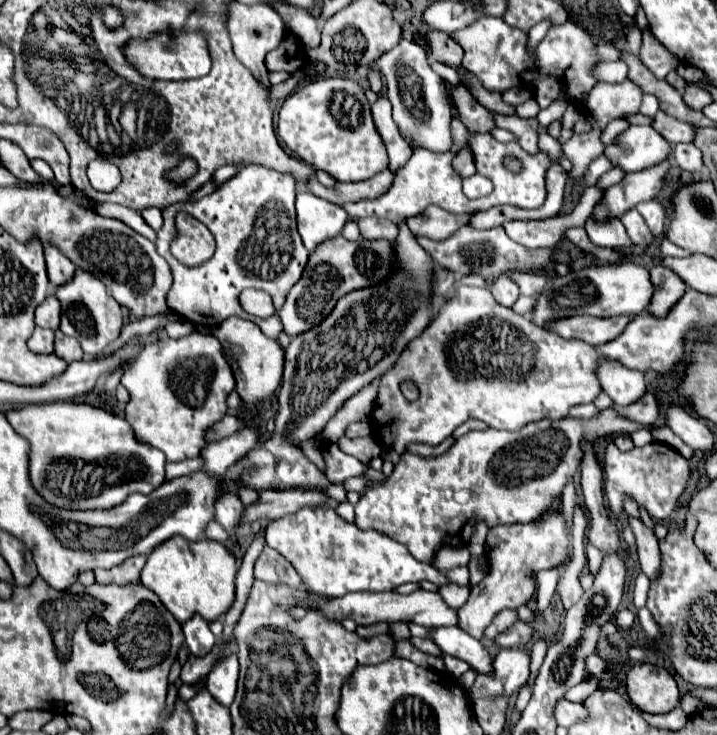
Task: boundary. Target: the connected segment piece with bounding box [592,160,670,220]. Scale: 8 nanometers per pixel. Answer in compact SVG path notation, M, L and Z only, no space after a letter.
M668 160L652 166L648 170L636 172L636 174L626 174L626 178L616 184L610 186L604 192L604 198L596 204L592 216L596 220L606 220L606 218L620 218L624 212L628 212L630 208L634 208L640 202L648 202L656 196L656 192L662 186L664 174L668 172Z

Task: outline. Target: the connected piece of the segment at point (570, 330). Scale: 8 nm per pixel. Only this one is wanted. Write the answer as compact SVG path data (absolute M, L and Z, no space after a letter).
M574 316L574 318L558 318L558 322L552 322L548 328L550 328L552 332L556 332L558 336L566 338L566 340L570 340L570 338L574 338L574 340L582 340L582 342L586 342L586 344L590 344L590 346L596 348L596 346L602 346L602 344L614 340L618 334L622 334L622 330L626 328L626 324L624 324L626 320L630 320L630 318L624 318L624 316L618 316L618 318Z

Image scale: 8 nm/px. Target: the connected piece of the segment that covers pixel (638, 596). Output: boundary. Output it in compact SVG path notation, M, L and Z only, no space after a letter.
M638 574L636 584L634 584L634 606L637 609L642 608L646 604L648 586L650 586L650 580L646 580L646 574Z

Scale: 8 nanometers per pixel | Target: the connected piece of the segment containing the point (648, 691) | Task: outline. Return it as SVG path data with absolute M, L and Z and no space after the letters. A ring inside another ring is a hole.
M634 664L626 672L626 692L636 708L650 714L666 714L680 702L680 690L672 674L656 664Z

